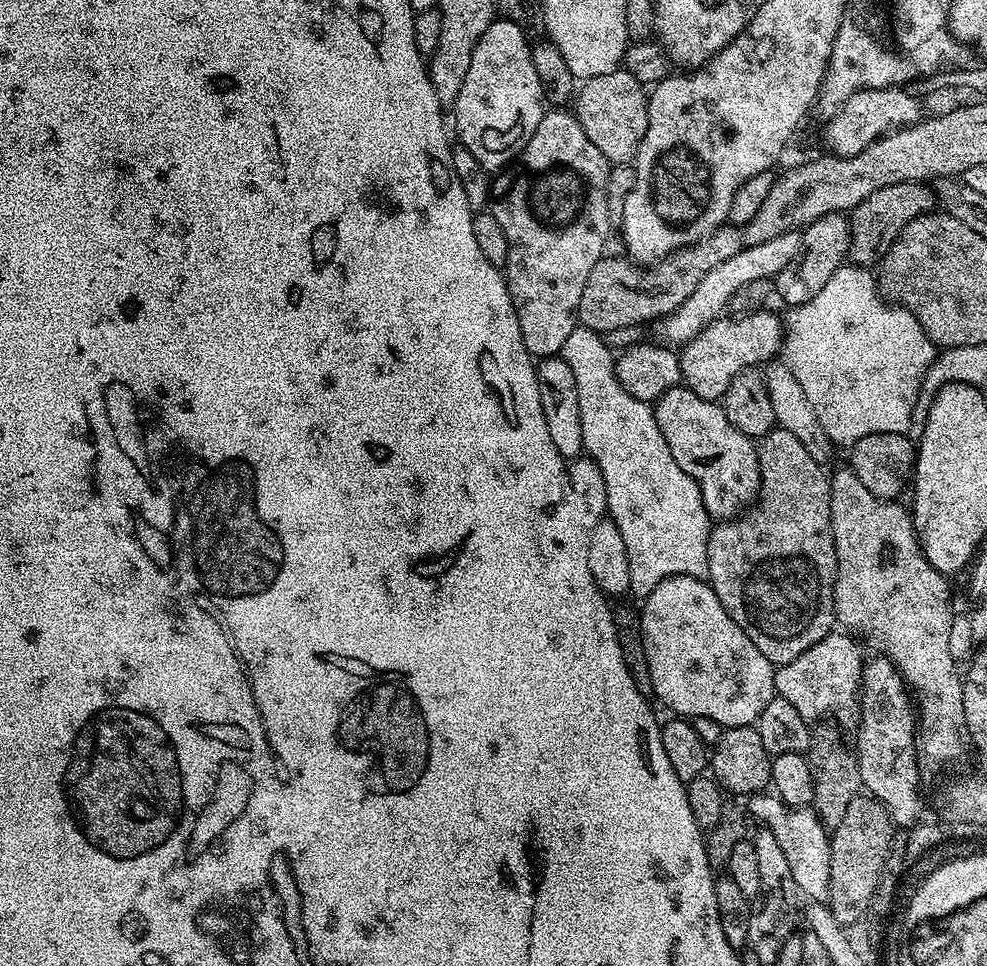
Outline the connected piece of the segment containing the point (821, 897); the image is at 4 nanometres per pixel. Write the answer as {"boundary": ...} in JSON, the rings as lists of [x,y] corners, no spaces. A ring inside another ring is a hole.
{"boundary":[[[757,794],[746,800],[746,812],[753,821],[759,823],[774,834],[778,846],[782,846],[782,854],[790,866],[790,874],[794,874],[794,882],[801,893],[804,892],[812,902],[827,901],[830,890],[830,839],[829,829],[816,817],[811,807],[788,808],[774,794]]]}

